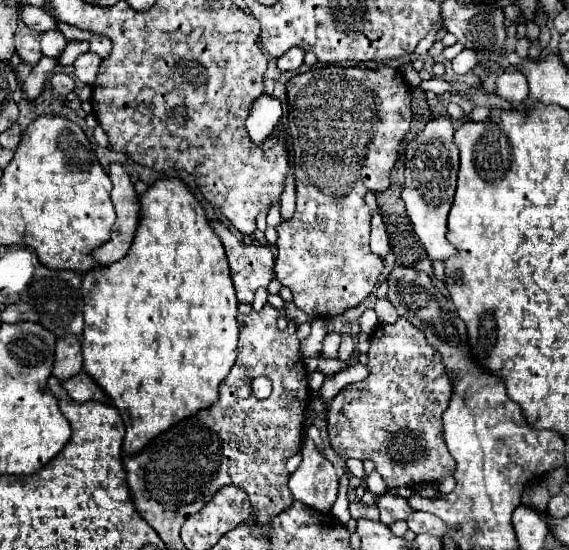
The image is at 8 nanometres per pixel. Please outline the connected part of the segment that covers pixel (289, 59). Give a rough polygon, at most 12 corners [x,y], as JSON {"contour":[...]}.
{"contour":[[297,46],[287,50],[277,60],[277,66],[297,70],[303,64],[305,50]]}

